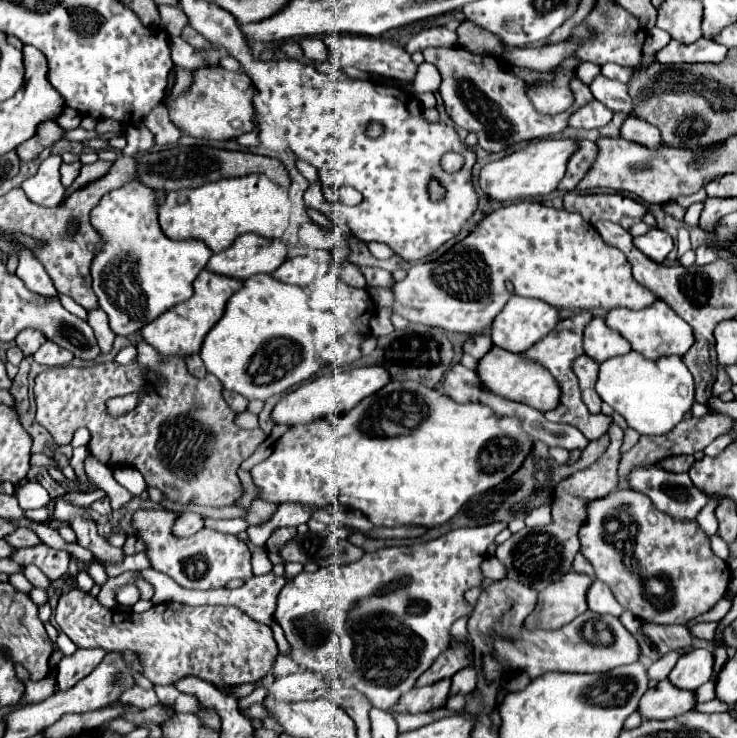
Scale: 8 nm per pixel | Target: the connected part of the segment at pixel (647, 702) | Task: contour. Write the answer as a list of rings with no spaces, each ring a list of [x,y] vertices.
[[[660,680],[656,688],[650,688],[638,706],[638,712],[650,720],[666,720],[680,716],[682,712],[690,712],[696,706],[694,692],[682,692],[682,688],[674,688],[670,680]]]

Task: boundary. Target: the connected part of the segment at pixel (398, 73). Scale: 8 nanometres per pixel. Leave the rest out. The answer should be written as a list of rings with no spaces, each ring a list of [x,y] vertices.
[[[326,34],[322,42],[328,48],[328,60],[338,68],[354,66],[358,70],[364,70],[382,78],[398,80],[398,82],[412,82],[416,76],[416,64],[397,42],[370,38],[370,36],[354,36],[354,34]]]

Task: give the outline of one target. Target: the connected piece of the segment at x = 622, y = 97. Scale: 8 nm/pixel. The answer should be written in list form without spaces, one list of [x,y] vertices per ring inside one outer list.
[[[600,74],[590,84],[590,90],[594,92],[594,98],[600,100],[602,104],[606,104],[612,112],[624,112],[624,114],[634,112],[632,98],[628,94],[628,84],[620,84],[616,80],[610,80]]]

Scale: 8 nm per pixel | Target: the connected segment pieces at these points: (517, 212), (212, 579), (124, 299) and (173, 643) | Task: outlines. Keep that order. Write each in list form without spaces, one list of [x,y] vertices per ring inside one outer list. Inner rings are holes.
[[[532,200],[508,204],[488,214],[476,224],[472,234],[464,242],[456,244],[448,252],[448,258],[442,256],[434,262],[418,262],[408,270],[408,276],[402,282],[394,284],[392,292],[392,312],[400,314],[408,322],[464,334],[480,334],[482,330],[490,328],[512,294],[538,298],[548,302],[556,310],[566,308],[572,312],[592,308],[642,310],[658,300],[654,292],[634,280],[626,256],[618,248],[604,244],[604,240],[590,222],[582,220],[582,216],[578,214],[548,208]]]
[[[150,508],[150,510],[136,510],[134,512],[134,528],[140,532],[138,536],[148,546],[148,558],[152,568],[170,576],[182,588],[190,590],[210,590],[210,588],[224,588],[234,578],[248,580],[252,576],[250,566],[250,550],[248,546],[232,534],[214,532],[202,528],[190,538],[176,538],[170,534],[172,524],[176,522],[178,512],[170,512],[164,508]]]
[[[134,180],[102,196],[102,202],[98,202],[98,208],[94,208],[90,214],[90,224],[102,236],[102,250],[92,260],[92,290],[98,296],[100,308],[110,318],[110,328],[120,336],[128,336],[132,332],[142,330],[142,326],[146,326],[172,306],[188,300],[194,292],[192,282],[206,268],[212,256],[210,248],[206,248],[200,240],[166,238],[158,224],[156,192]]]
[[[74,586],[68,594],[60,596],[54,618],[60,630],[68,634],[68,638],[78,648],[104,648],[106,652],[124,648],[124,650],[142,654],[144,676],[156,686],[176,684],[178,680],[188,678],[188,676],[202,678],[214,684],[216,688],[258,682],[262,676],[272,672],[272,664],[278,654],[278,646],[276,646],[270,626],[250,620],[250,616],[246,616],[234,606],[186,606],[180,602],[164,602],[164,604],[152,606],[148,612],[130,614],[130,612],[118,612],[118,610],[104,608],[94,596],[90,596],[88,592],[80,592]]]

